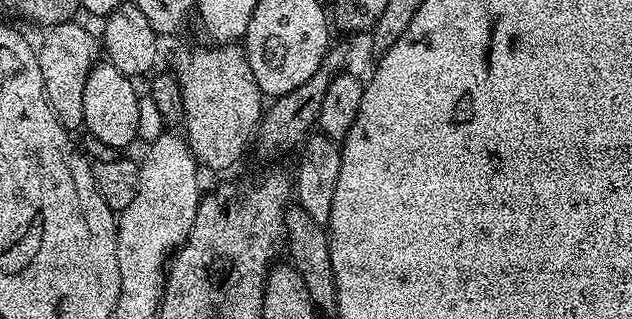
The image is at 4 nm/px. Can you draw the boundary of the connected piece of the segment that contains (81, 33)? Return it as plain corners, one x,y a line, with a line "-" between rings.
78,22
68,24
56,24
53,28
45,33
46,37
42,40
42,45
37,45
38,65
40,74
44,82
44,94
60,122
68,130
81,129
83,127
82,119
84,118
84,82
88,82
88,74
94,68
96,61
100,56
100,44
86,28
81,28

